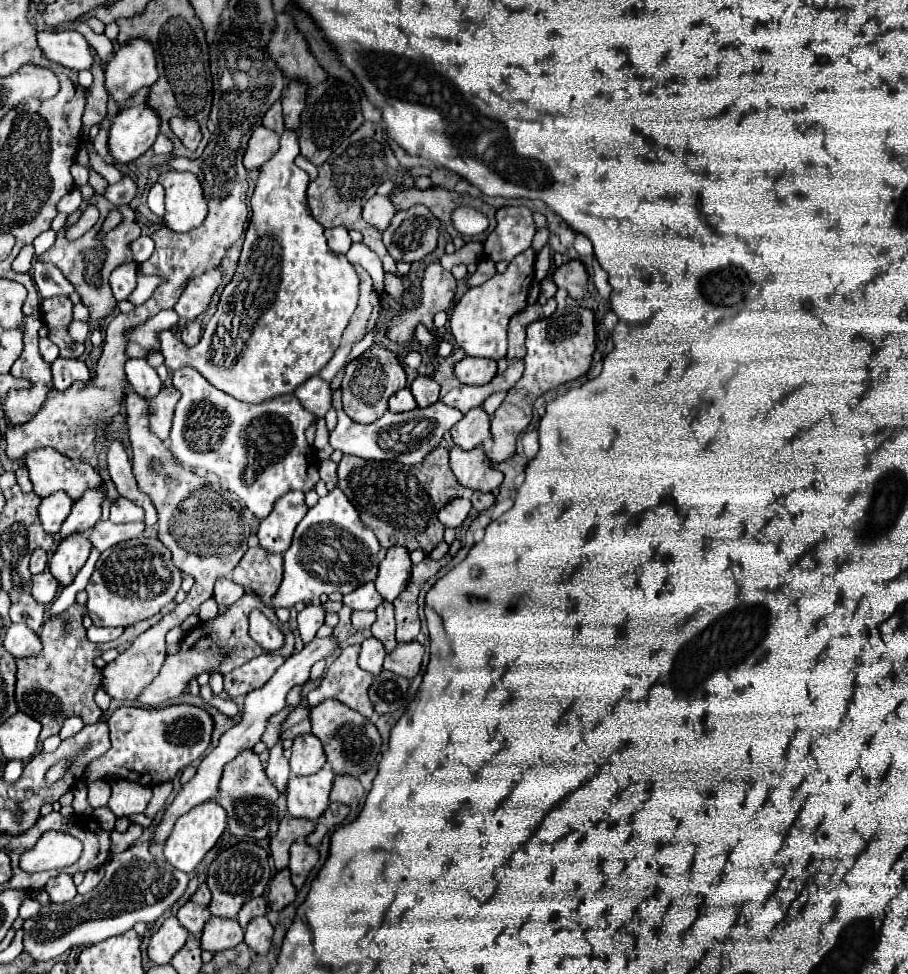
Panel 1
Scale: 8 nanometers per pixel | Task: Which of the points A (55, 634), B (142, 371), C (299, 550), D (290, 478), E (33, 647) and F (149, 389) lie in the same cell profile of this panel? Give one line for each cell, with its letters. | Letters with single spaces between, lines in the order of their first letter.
A
B F
C
D
E

